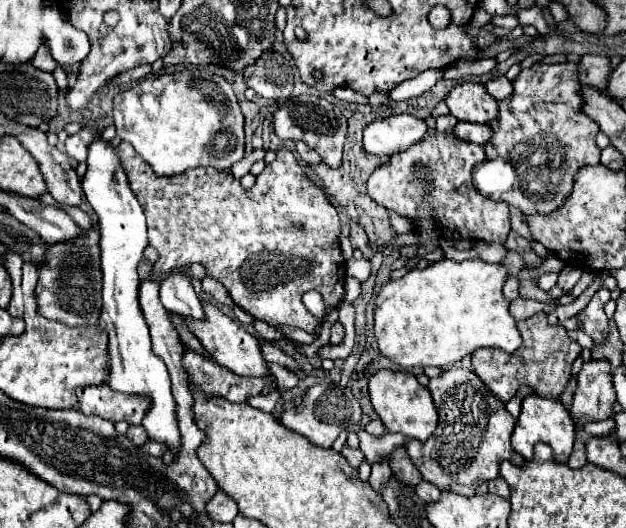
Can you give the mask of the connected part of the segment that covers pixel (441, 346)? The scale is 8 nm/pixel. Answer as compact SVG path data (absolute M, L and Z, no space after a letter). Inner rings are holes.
M440 260L424 270L410 270L398 280L384 284L374 304L374 340L378 350L400 368L450 368L454 362L470 356L476 348L500 348L514 352L520 346L520 334L514 318L508 314L508 300L502 296L506 270L500 264L482 260Z

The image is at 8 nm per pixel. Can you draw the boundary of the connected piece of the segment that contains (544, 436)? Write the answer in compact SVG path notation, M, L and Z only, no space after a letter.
M530 394L522 400L522 410L516 422L516 428L512 432L512 448L522 454L526 460L532 458L532 448L536 442L546 442L552 452L554 452L554 462L566 462L570 452L572 452L572 444L574 444L574 426L570 420L568 410L560 404L560 400L548 400L548 398L540 398L536 394Z

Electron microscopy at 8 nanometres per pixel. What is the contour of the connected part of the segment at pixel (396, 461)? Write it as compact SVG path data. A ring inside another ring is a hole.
M400 446L400 448L392 454L390 468L392 468L396 480L398 480L398 482L404 482L406 486L412 486L412 488L414 488L414 486L418 486L418 484L422 482L420 472L412 466L412 462L410 462L410 458L408 458L404 446Z

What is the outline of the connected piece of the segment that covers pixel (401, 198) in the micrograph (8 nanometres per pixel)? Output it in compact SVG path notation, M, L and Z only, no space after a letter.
M428 134L414 144L412 148L394 154L386 166L380 166L372 172L368 180L368 194L378 204L394 210L400 216L410 218L416 228L422 232L422 238L442 238L444 234L450 238L466 238L466 240L484 240L484 242L504 242L510 230L510 212L508 202L496 202L484 198L472 184L472 168L484 160L484 148L478 144L460 142L454 134Z

